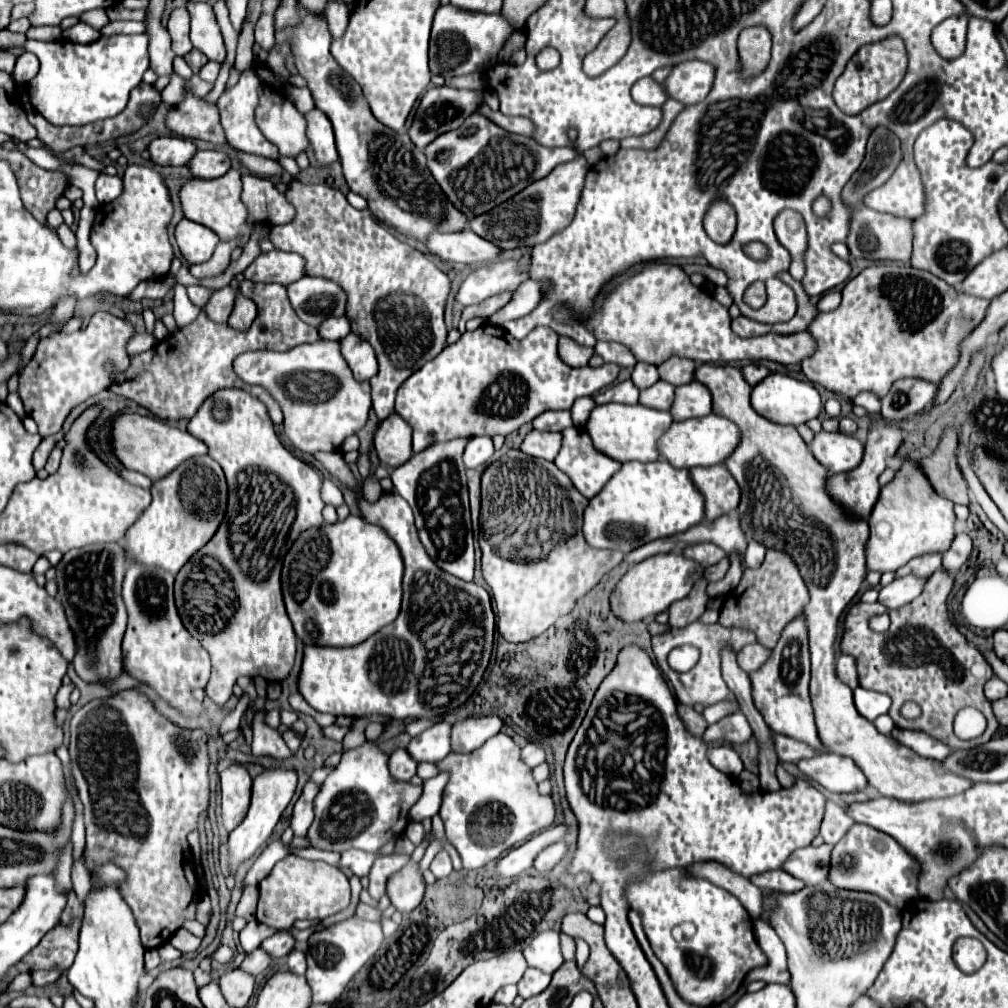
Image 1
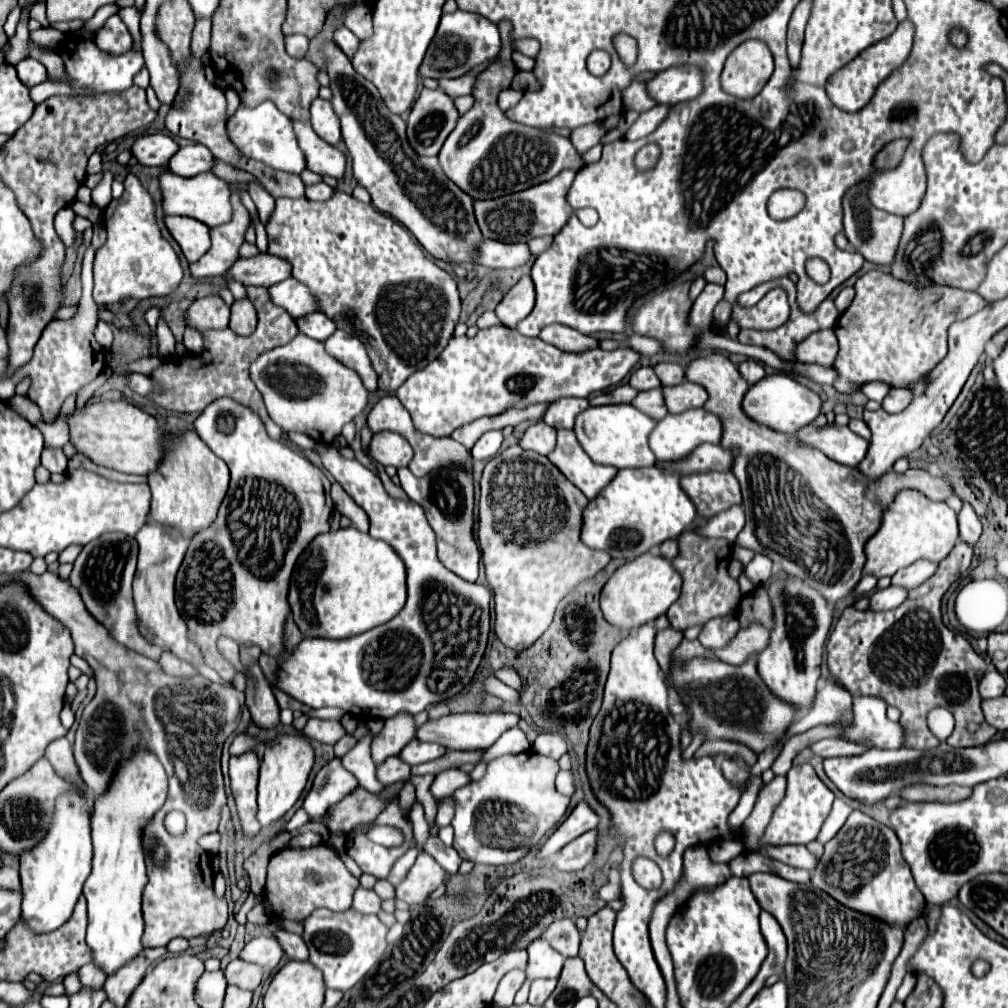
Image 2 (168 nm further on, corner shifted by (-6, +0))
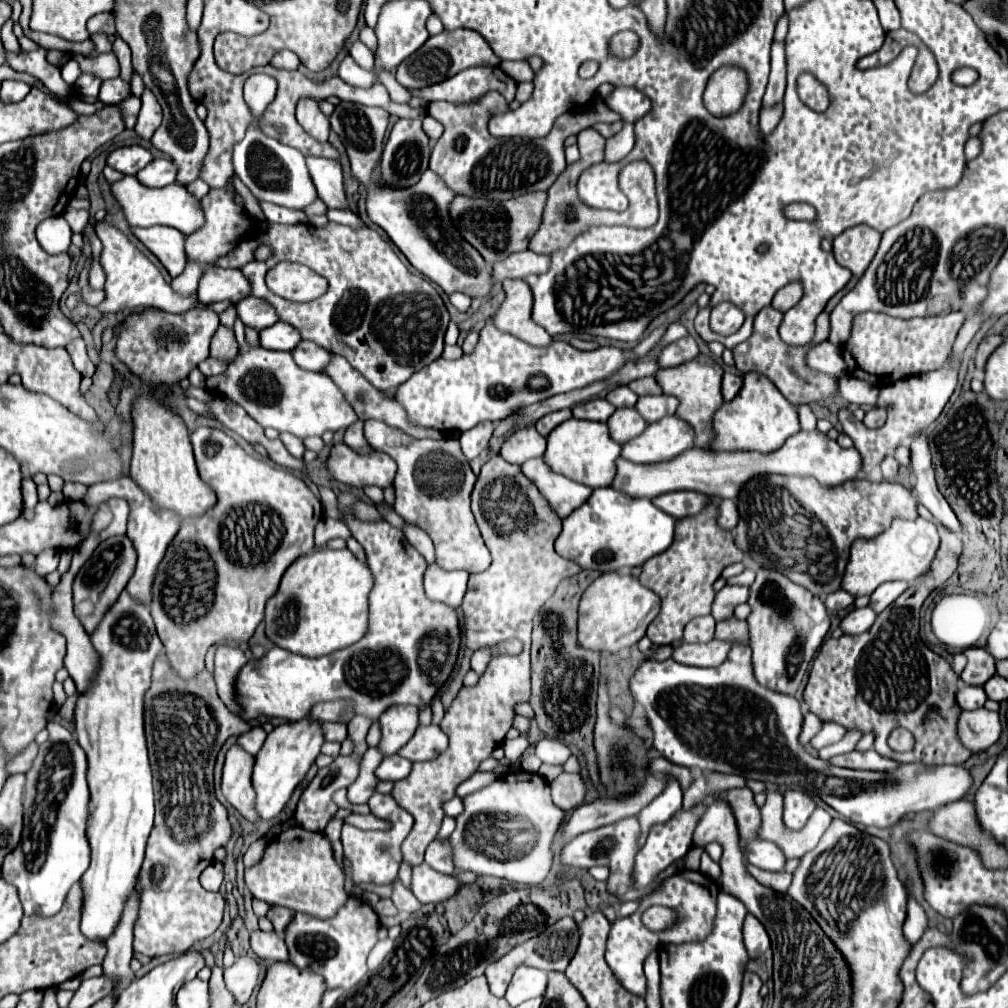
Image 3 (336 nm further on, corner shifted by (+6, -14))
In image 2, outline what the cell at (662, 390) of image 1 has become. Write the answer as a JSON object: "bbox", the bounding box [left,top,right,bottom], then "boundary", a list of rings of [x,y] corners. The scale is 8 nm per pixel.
{"bbox":[632,388,668,420],"boundary":[[[654,388],[648,392],[638,392],[638,396],[632,400],[632,406],[636,406],[638,410],[644,410],[644,414],[648,414],[650,418],[656,418],[656,420],[660,420],[668,414],[660,388]]]}

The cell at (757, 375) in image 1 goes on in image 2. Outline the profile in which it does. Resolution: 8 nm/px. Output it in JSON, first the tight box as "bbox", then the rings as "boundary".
{"bbox":[738,360,766,386],"boundary":[[[746,360],[746,362],[742,362],[742,364],[738,366],[738,370],[740,370],[742,378],[744,378],[750,386],[752,386],[752,384],[756,384],[758,380],[762,380],[762,378],[766,376],[766,372],[764,372],[762,364],[760,364],[760,362],[756,362],[756,360]]]}

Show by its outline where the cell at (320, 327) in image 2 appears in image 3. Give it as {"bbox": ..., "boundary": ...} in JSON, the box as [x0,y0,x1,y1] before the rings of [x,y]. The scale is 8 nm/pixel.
{"bbox":[260,322,302,352],"boundary":[[[278,322],[272,328],[264,328],[260,332],[260,344],[266,350],[284,350],[292,352],[302,342],[302,336],[296,328],[286,322]]]}

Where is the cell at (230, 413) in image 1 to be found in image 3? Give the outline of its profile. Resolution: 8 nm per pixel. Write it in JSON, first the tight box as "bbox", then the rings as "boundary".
{"bbox":[152,428,322,678],"boundary":[[[198,428],[190,434],[190,442],[194,446],[194,456],[196,456],[196,466],[198,466],[198,474],[200,478],[204,478],[204,482],[208,482],[218,496],[218,504],[214,508],[210,508],[204,518],[200,520],[184,520],[184,524],[180,526],[180,532],[176,534],[176,538],[172,540],[170,548],[168,548],[168,556],[164,556],[162,564],[160,564],[160,572],[156,574],[156,584],[154,584],[154,600],[152,600],[152,618],[158,630],[158,636],[166,648],[166,658],[170,660],[172,668],[182,676],[182,678],[196,678],[202,670],[204,670],[204,656],[206,650],[212,644],[224,644],[224,642],[248,642],[254,636],[254,630],[258,628],[258,624],[264,620],[264,608],[266,602],[276,594],[278,584],[282,574],[286,572],[286,568],[302,554],[308,554],[314,550],[314,528],[316,522],[322,518],[322,504],[320,500],[310,492],[310,488],[306,486],[306,482],[298,476],[294,476],[292,472],[288,472],[286,468],[278,468],[272,466],[266,460],[254,458],[250,454],[246,454],[240,444],[228,436],[224,430],[216,430],[216,428]]]}

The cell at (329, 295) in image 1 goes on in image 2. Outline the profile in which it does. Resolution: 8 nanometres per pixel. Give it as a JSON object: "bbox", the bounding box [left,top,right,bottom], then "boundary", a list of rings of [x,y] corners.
{"bbox":[268,278,318,318],"boundary":[[[292,278],[278,282],[276,286],[270,286],[268,294],[272,302],[284,308],[292,318],[306,316],[318,310],[318,302],[312,296],[312,292],[306,286],[302,286],[298,280],[292,280]]]}

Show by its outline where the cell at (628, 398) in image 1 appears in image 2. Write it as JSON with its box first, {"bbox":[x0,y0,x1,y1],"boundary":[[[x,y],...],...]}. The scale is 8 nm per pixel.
{"bbox":[590,384,636,406],"boundary":[[[622,384],[622,386],[616,386],[614,390],[610,392],[604,392],[604,394],[598,394],[598,396],[592,396],[590,398],[590,406],[602,406],[602,404],[628,404],[636,398],[636,390],[628,384]]]}

